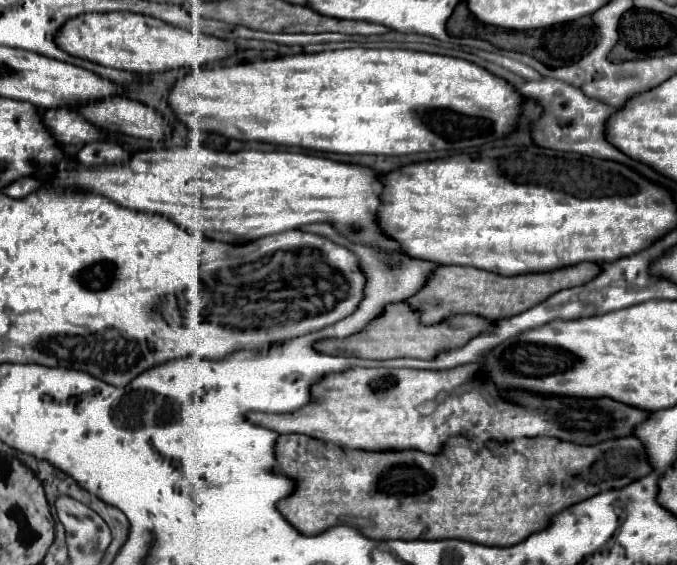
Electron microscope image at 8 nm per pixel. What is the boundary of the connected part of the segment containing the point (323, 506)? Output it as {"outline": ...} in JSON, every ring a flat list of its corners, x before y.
{"outline":[[285,434,279,436,275,454,277,470,297,480,295,492,283,498,277,508,305,536,317,536,323,530,345,524,373,540,457,538,483,546,515,546,527,536,545,530,551,518,565,508,599,492,625,488,653,470,643,442,633,436,601,442,601,446,577,446,555,438,525,438,511,444,453,438,443,446,441,454,423,454,415,450,353,450,305,434]]}

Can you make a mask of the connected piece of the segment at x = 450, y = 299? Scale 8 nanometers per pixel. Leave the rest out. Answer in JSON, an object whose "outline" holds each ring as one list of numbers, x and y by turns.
{"outline":[[581,262,577,266,567,266,565,270,555,270,549,274,519,274,519,276,501,276,471,266,441,266,437,268,437,272,433,272,425,288,419,290,407,302,413,308,421,310,421,322,425,324,439,324,455,314,477,314,497,322,537,306,539,302,547,300,559,290,583,286,593,278,597,278,599,274,601,266,593,262]]}

